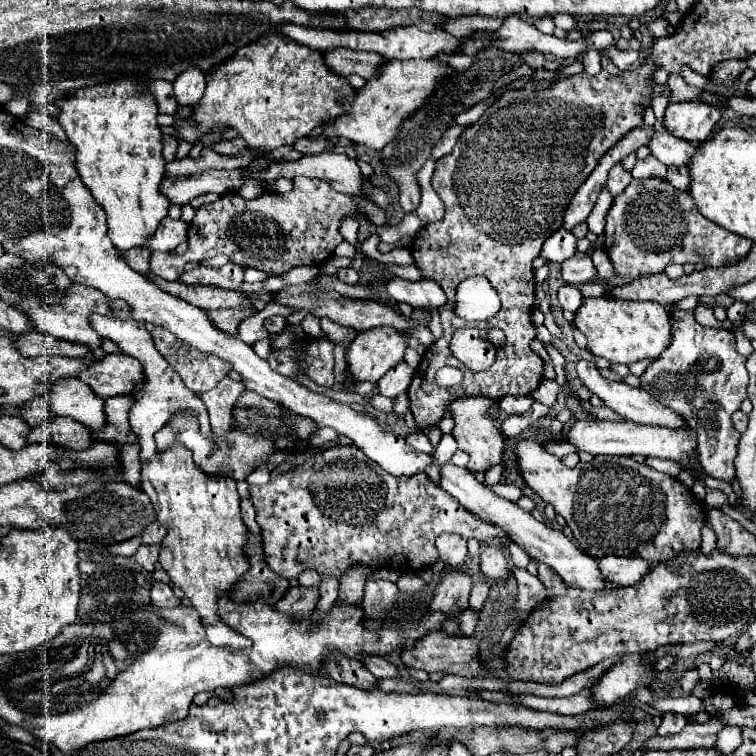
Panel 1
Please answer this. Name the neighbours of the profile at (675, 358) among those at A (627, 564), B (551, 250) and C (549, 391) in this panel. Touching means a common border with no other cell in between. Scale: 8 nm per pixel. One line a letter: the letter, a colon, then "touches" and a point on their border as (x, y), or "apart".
A: apart
B: apart
C: apart

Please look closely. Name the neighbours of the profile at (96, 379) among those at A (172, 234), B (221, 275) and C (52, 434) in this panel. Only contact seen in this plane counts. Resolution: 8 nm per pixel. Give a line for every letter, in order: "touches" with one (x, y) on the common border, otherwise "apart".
A: apart
B: apart
C: apart

